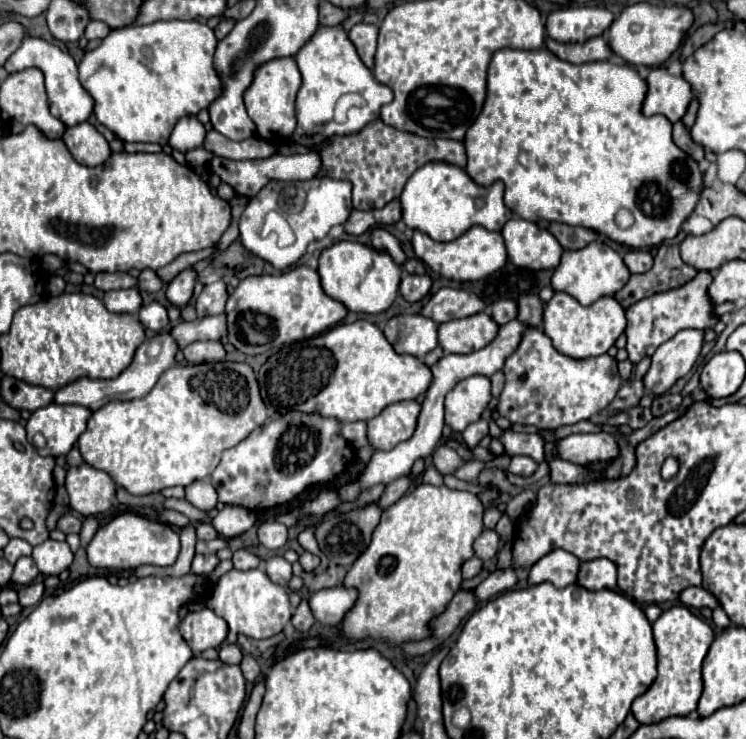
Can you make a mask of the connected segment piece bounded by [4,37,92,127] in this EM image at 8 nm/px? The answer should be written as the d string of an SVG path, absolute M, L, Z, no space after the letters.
M26 37L24 43L4 63L4 67L6 67L8 73L16 73L16 71L22 71L26 67L38 67L44 73L44 79L46 79L50 113L54 117L58 117L66 127L80 125L80 123L88 121L88 117L92 115L92 95L88 95L88 91L84 91L84 87L80 87L76 61L70 57L70 53L64 53L60 47L56 47L56 45L52 45L44 39Z

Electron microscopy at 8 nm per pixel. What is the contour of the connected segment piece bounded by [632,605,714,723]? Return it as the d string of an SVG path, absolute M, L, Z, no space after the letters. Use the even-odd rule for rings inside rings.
M676 605L664 611L652 623L652 629L658 651L658 677L650 689L632 703L632 713L640 723L656 723L672 715L690 715L696 711L704 689L702 661L714 639L712 627L684 605Z

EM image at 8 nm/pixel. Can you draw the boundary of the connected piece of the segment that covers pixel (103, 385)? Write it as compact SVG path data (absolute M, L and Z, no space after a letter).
M170 331L158 333L158 335L153 338L146 339L146 341L138 347L138 351L136 351L130 367L124 369L116 379L90 379L90 377L78 379L78 381L68 383L68 385L64 385L62 389L58 389L56 395L54 395L54 403L60 403L60 405L64 405L64 403L74 403L74 405L84 405L84 407L88 407L88 409L92 409L92 411L98 411L100 407L104 407L108 401L114 401L114 399L122 399L122 401L124 401L124 399L144 397L144 395L148 395L148 391L156 385L158 377L160 377L168 367L174 365L174 357L176 357L178 349L180 349L180 347L176 347L176 339L172 339L172 333L170 333Z

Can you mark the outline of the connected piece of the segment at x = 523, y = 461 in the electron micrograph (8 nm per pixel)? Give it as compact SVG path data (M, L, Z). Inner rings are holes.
M526 455L512 457L510 467L508 467L508 471L510 471L510 473L520 475L520 477L530 477L530 475L534 475L534 471L536 471L536 469L538 469L538 463L536 463L532 457L526 457Z

